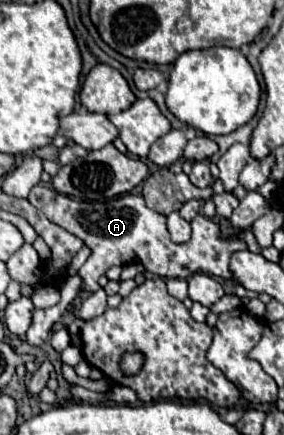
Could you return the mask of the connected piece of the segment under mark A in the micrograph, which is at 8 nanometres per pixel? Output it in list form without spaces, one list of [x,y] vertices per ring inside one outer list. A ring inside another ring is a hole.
[[[34,186],[28,196],[30,204],[36,206],[40,212],[46,214],[46,218],[62,228],[66,228],[70,234],[78,236],[88,248],[90,256],[84,262],[84,266],[76,272],[82,278],[82,292],[94,294],[98,290],[98,278],[114,264],[130,264],[138,258],[138,262],[144,266],[146,272],[162,276],[162,278],[190,278],[194,272],[202,270],[226,280],[232,280],[230,274],[230,256],[236,250],[244,250],[246,244],[242,240],[228,242],[218,224],[208,220],[206,216],[198,214],[192,224],[192,236],[184,244],[176,244],[170,240],[170,234],[166,230],[166,218],[154,210],[150,210],[144,204],[142,196],[126,194],[112,202],[76,202],[66,194],[58,194],[52,188],[46,186]]]

